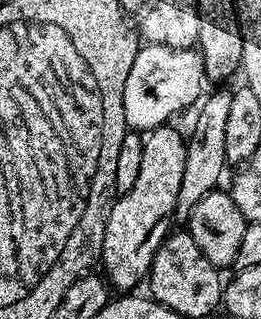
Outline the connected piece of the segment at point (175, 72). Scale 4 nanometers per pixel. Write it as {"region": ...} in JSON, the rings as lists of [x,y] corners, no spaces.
{"region":[[[158,43],[138,46],[131,73],[127,73],[127,85],[123,85],[125,122],[137,133],[148,133],[156,127],[164,127],[172,120],[169,119],[172,115],[187,110],[189,106],[192,108],[202,98],[201,86],[206,86],[206,83],[200,50]]]}

